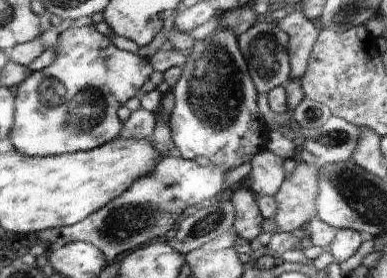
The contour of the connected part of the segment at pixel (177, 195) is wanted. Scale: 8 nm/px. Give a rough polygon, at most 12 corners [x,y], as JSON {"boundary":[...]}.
{"boundary":[[160,156],[80,225],[48,229],[118,253],[162,239],[188,205],[214,200],[224,171]]}

